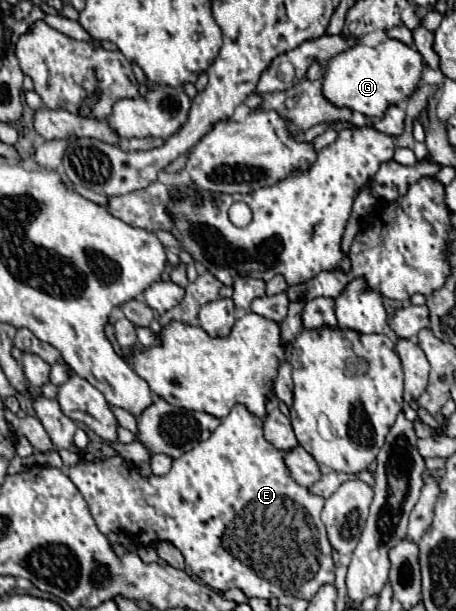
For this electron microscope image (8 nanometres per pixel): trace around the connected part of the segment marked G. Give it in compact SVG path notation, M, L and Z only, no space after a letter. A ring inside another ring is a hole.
M385 39L375 47L355 45L333 57L323 73L323 95L339 107L349 107L365 117L381 119L391 105L401 105L419 85L423 73L423 57L419 51L397 39Z

